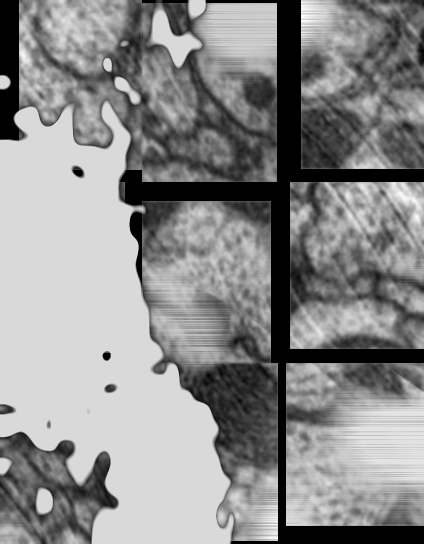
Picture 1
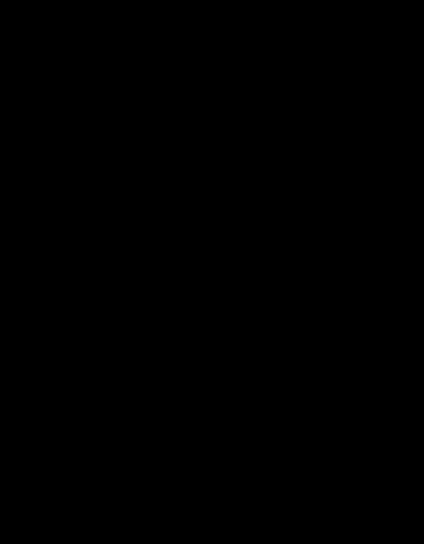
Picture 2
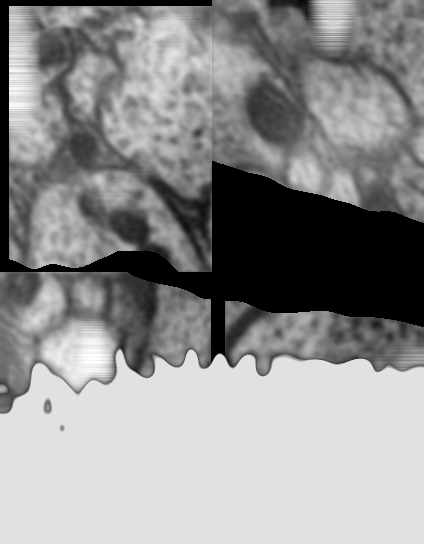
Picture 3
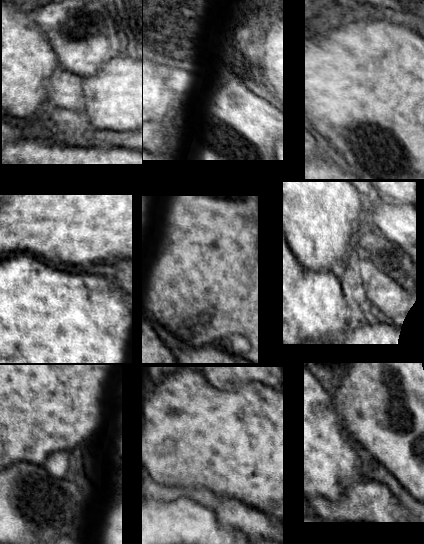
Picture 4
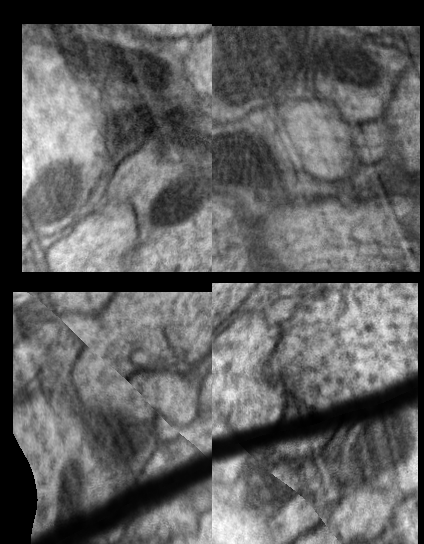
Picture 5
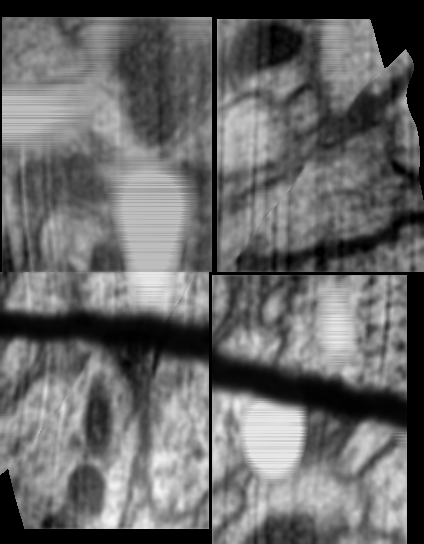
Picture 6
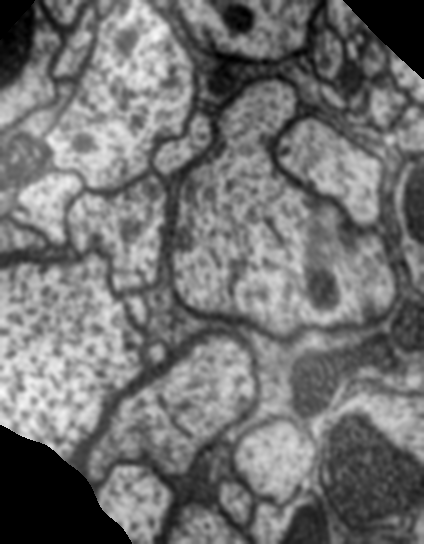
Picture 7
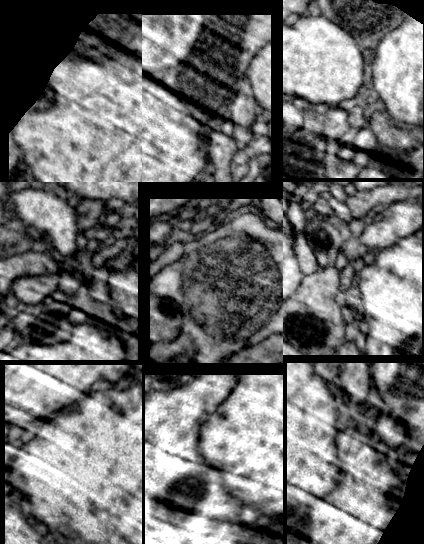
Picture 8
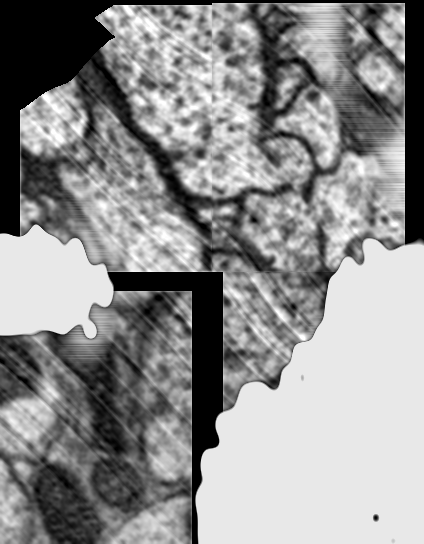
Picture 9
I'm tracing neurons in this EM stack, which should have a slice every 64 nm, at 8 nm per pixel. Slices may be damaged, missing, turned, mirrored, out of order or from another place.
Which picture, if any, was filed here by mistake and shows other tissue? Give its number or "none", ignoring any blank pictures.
8

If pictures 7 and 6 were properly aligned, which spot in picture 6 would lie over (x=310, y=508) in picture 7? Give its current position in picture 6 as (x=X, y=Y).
(x=228, y=79)

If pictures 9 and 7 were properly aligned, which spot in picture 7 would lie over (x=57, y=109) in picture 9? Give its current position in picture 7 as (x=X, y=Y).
(x=123, y=495)

